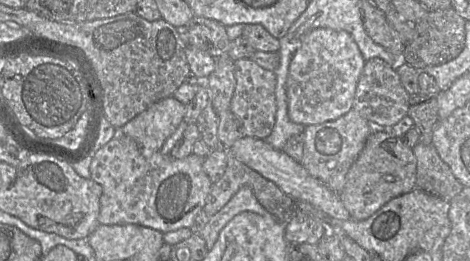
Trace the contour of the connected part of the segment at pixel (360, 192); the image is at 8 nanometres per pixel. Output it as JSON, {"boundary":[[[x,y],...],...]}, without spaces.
{"boundary":[[[391,130],[370,133],[365,146],[347,172],[340,198],[354,220],[365,220],[391,199],[416,188],[417,159],[412,148]]]}

